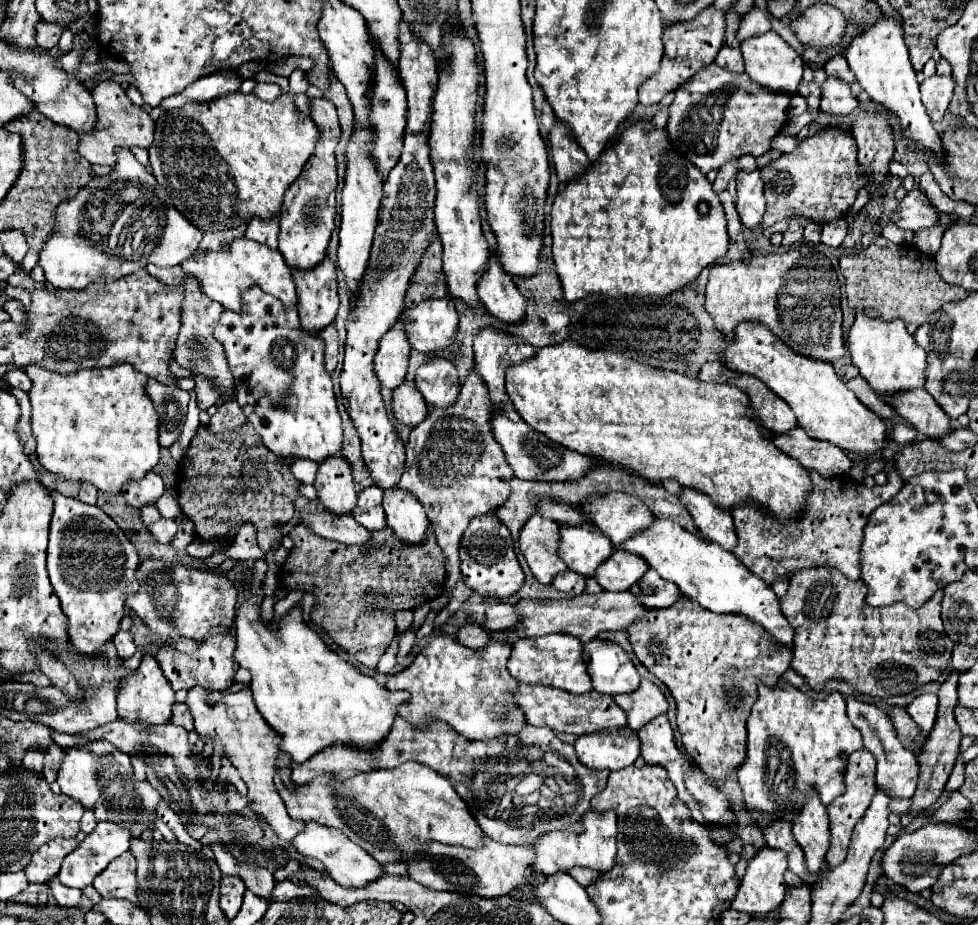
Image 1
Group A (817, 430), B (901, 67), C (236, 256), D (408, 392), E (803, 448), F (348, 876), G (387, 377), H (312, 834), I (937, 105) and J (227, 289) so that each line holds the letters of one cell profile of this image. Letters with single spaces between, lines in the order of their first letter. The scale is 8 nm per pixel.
A
B
C J
D
E
F H
G
I

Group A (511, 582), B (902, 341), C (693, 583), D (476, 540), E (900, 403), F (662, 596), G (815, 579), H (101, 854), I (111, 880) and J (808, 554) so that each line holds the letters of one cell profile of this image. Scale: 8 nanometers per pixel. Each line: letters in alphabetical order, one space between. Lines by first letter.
A D
B
C
E
F
G
H
I
J

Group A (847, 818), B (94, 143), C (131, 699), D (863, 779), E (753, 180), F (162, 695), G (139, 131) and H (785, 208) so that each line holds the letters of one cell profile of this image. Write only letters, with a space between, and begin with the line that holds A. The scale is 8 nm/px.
A D
B G
C F
E
H

